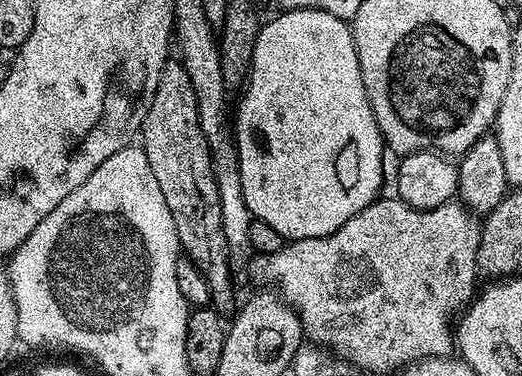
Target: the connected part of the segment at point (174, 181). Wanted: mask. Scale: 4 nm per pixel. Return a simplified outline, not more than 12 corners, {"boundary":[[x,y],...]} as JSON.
{"boundary":[[165,64],[139,145],[184,258],[232,312],[231,248],[195,85]]}

